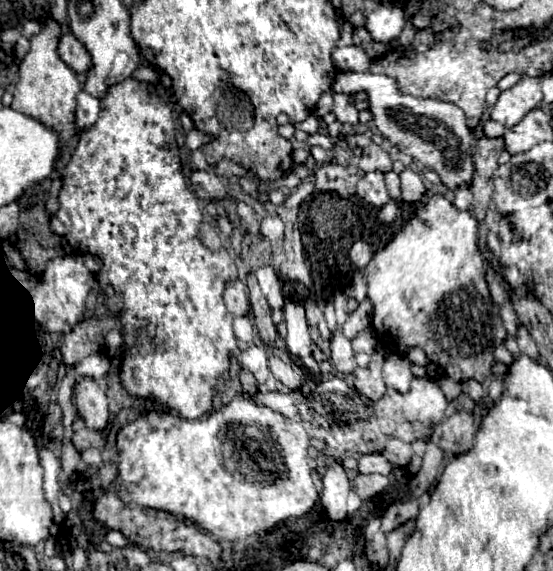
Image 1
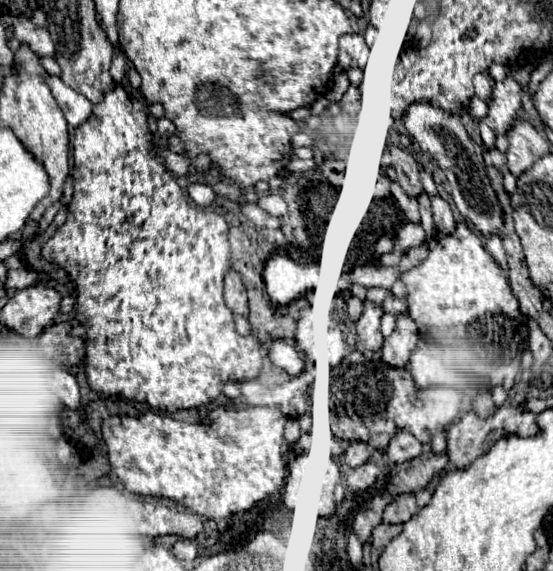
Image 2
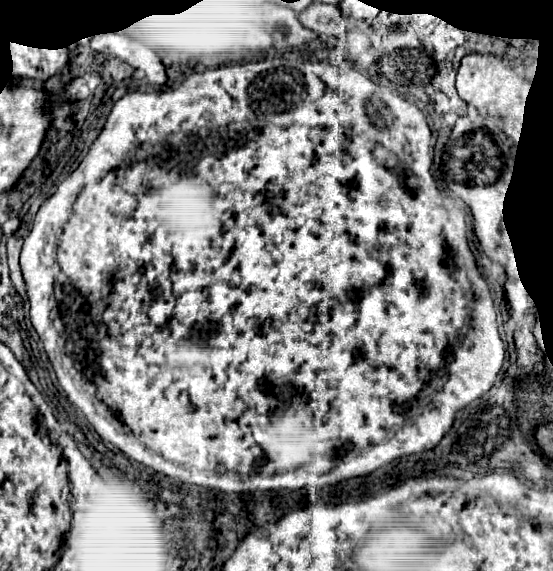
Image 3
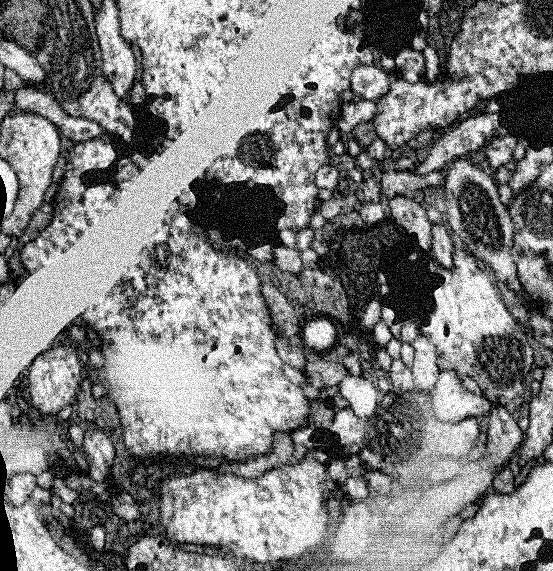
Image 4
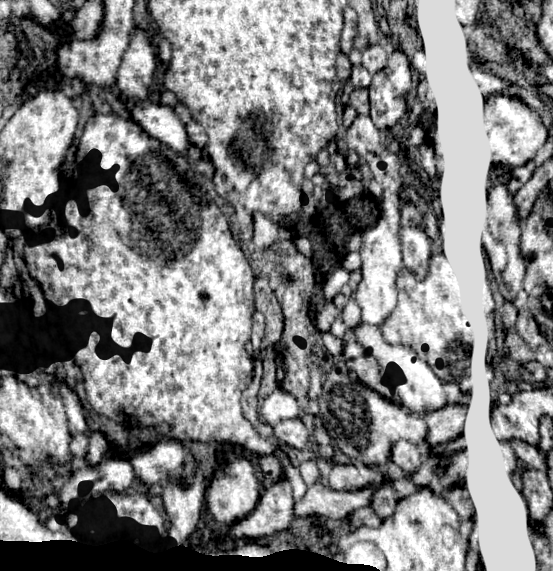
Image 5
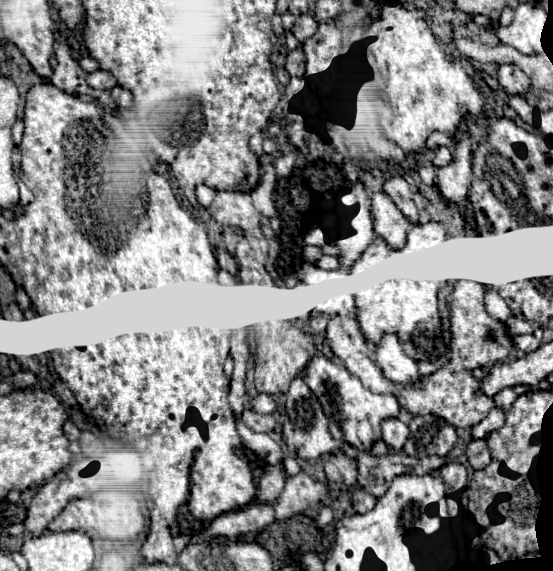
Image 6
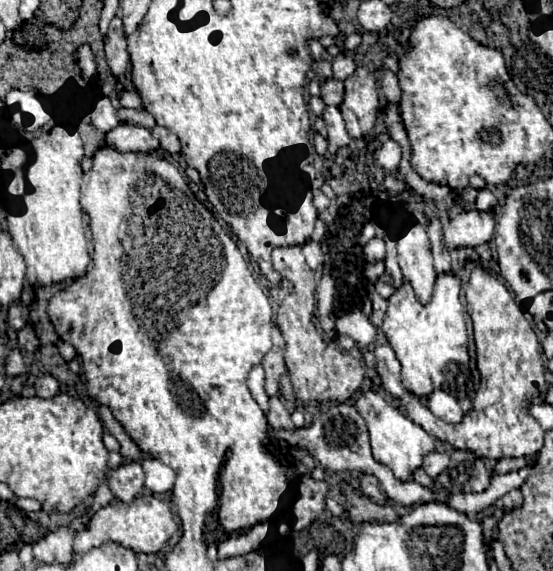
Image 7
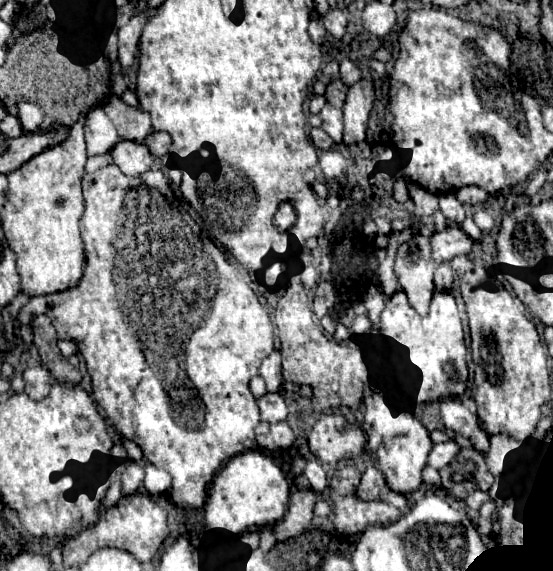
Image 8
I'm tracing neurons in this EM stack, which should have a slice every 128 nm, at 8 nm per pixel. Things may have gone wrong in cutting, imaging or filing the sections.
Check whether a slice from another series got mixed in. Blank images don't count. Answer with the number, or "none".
3

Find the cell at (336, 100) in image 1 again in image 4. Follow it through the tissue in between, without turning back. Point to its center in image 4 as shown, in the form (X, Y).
(364, 132)

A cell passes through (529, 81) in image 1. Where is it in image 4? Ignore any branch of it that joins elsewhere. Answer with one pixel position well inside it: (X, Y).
(500, 150)

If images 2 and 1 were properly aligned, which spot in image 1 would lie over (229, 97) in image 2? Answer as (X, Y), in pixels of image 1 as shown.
(250, 110)

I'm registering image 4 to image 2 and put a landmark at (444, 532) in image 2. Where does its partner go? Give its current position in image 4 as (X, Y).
(487, 546)

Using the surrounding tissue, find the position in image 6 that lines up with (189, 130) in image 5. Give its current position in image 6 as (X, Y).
(123, 96)

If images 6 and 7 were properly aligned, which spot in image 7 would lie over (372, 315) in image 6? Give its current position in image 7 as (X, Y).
(415, 350)

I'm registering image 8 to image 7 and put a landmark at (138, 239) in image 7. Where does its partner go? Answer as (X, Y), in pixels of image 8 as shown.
(130, 242)

